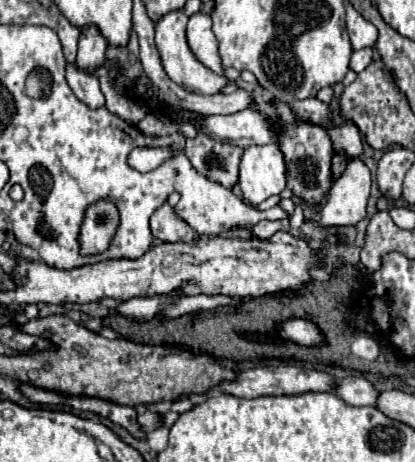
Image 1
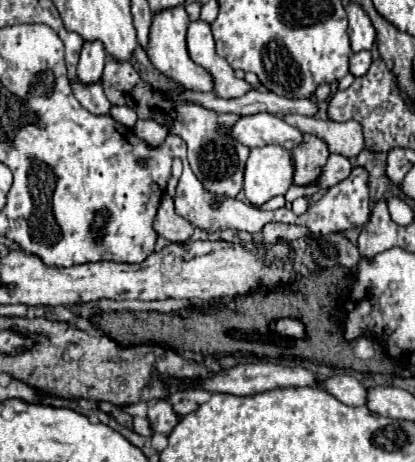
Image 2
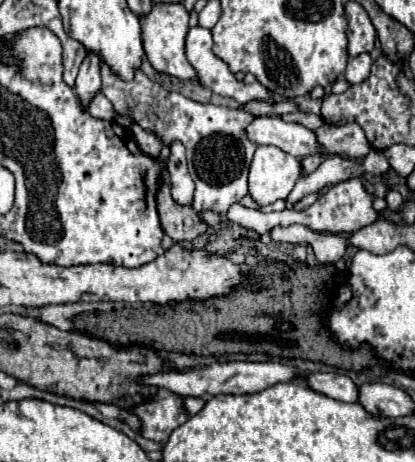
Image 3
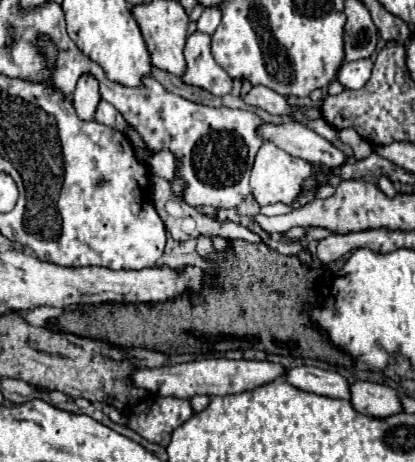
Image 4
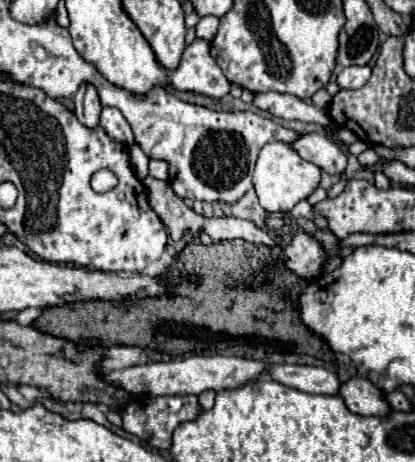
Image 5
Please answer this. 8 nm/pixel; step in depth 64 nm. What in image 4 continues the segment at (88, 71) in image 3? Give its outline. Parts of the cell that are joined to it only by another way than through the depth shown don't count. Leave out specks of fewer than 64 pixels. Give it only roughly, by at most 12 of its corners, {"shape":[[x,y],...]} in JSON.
{"shape":[[82,76],[72,94],[76,114],[92,122],[100,94],[92,76]]}

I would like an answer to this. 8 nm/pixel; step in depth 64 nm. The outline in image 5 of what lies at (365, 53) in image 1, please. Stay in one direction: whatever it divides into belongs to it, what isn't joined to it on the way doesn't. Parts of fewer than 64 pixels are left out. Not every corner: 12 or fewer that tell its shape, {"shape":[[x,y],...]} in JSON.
{"shape":[[370,66],[344,68],[338,74],[340,90],[360,88]]}

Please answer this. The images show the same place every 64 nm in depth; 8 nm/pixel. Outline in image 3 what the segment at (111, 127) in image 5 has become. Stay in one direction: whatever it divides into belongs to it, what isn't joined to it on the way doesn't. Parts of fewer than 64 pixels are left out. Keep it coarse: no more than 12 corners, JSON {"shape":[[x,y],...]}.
{"shape":[[102,92],[88,106],[98,120],[116,120],[112,104]]}

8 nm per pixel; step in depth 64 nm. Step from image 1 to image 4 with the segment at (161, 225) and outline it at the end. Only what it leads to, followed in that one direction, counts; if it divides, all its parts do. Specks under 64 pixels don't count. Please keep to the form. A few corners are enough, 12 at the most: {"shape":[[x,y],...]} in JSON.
{"shape":[[150,174],[152,202],[174,240],[222,236],[262,242],[250,228],[188,206]]}

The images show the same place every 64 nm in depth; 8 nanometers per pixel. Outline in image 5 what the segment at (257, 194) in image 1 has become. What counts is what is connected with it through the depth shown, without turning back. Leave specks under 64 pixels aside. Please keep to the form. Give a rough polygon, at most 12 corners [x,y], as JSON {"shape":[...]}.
{"shape":[[284,142],[260,150],[254,188],[286,212],[320,186],[322,170]]}

